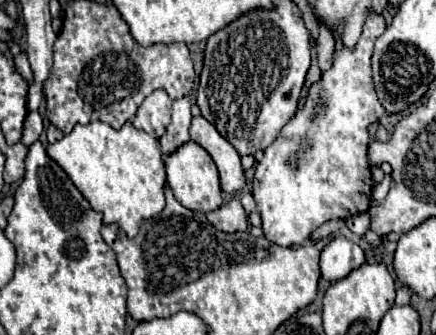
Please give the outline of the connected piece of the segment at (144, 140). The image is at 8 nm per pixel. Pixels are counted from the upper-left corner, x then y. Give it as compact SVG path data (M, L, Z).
M102 121L76 125L72 133L64 135L54 145L48 145L48 155L66 171L94 211L102 213L104 223L118 223L128 237L138 233L142 221L164 209L166 171L160 143L132 123L124 123L120 129L112 129Z

